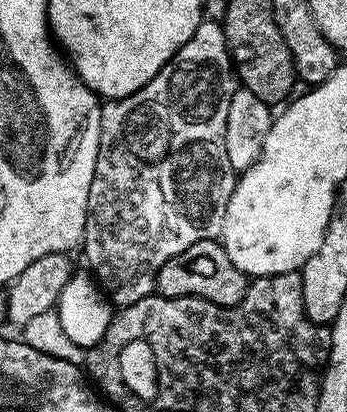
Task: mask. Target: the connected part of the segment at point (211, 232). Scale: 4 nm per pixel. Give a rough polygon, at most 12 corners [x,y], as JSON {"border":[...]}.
{"border":[[205,18],[100,109],[82,252],[117,308],[221,234],[238,90]]}

